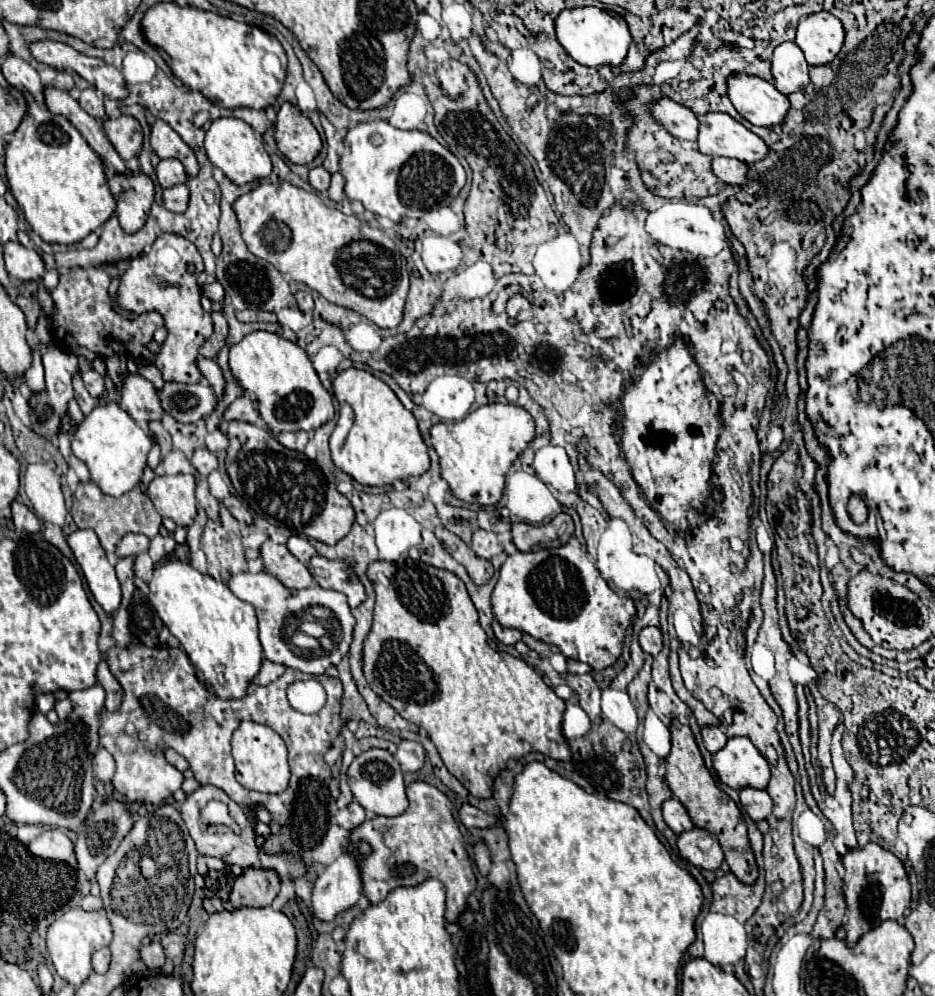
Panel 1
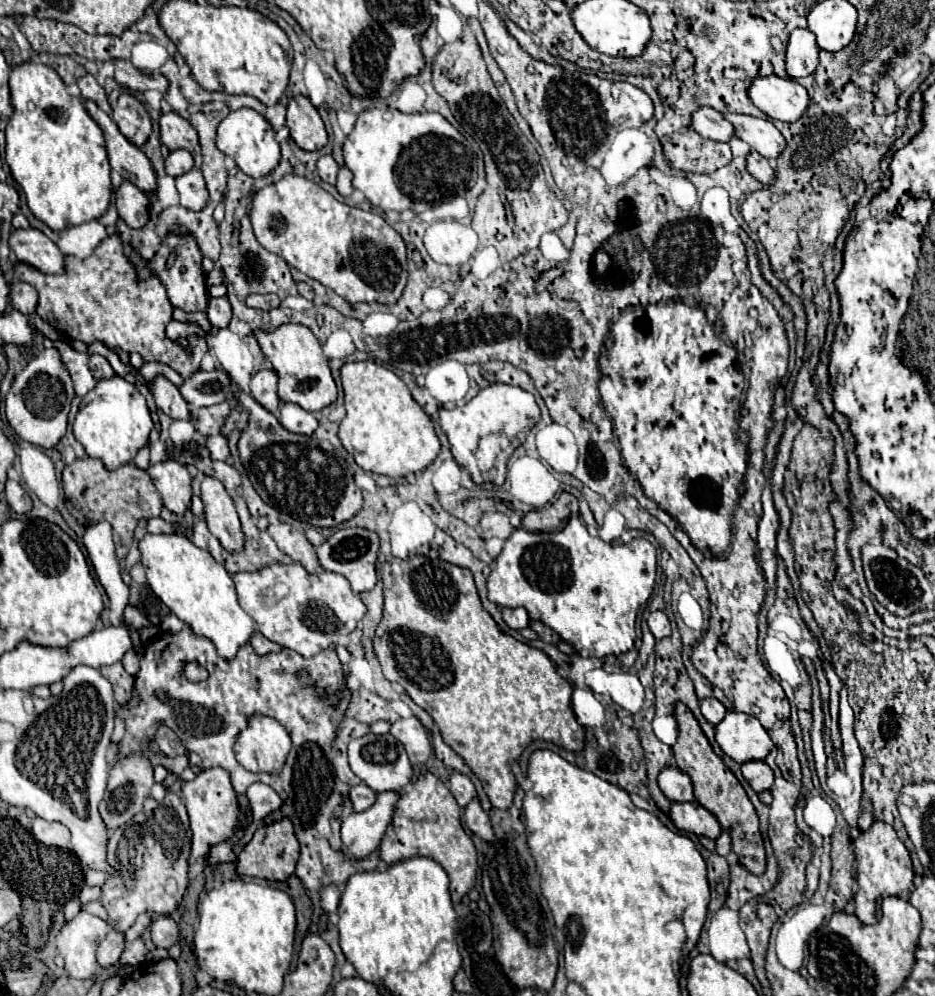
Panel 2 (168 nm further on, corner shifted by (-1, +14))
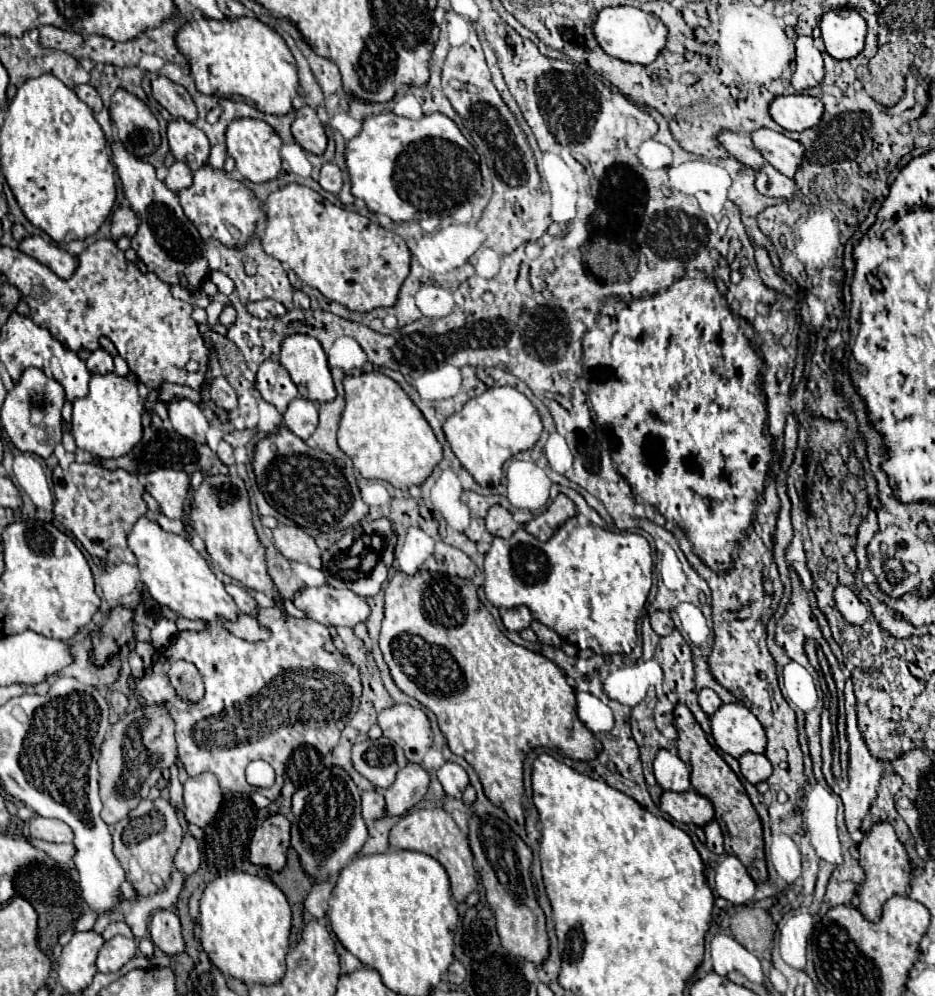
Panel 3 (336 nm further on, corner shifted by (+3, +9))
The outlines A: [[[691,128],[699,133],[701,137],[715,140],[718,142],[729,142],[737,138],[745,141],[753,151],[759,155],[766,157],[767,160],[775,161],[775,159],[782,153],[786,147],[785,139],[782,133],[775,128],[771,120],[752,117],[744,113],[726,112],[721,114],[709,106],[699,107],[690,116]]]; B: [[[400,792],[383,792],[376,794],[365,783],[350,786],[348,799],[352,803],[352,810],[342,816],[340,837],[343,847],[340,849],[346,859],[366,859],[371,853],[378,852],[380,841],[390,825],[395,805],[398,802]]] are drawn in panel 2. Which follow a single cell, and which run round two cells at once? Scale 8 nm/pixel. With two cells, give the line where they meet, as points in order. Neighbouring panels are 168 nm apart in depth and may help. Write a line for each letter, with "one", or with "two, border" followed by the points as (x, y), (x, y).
A: two, border (723, 114), (722, 116), (733, 127), (734, 137)
B: two, border (378, 794), (374, 803), (367, 808), (360, 811), (351, 811)

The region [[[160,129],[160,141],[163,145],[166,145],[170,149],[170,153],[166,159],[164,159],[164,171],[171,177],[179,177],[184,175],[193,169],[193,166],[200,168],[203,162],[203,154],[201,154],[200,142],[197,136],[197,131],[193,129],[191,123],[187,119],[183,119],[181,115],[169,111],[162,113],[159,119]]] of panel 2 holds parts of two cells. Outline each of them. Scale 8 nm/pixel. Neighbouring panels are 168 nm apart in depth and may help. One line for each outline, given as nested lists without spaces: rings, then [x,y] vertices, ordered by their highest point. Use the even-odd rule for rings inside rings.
[[[169,111],[162,113],[159,119],[160,141],[170,150],[188,149],[193,156],[195,167],[200,168],[203,162],[203,154],[201,154],[200,142],[197,131],[193,129],[191,123],[187,119],[183,119],[181,115]]]
[[[188,149],[171,150],[168,157],[164,159],[164,171],[175,178],[191,171],[194,165],[193,156]]]

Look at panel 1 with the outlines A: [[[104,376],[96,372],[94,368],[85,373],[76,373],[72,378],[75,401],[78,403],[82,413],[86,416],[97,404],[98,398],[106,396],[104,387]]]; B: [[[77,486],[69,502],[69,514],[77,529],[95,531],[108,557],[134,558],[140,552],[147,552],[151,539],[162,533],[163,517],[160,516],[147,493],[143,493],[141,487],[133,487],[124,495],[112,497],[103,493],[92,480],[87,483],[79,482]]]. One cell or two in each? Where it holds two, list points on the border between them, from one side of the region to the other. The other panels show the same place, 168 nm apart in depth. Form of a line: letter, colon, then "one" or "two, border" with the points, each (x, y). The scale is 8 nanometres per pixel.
A: two, border (81, 373), (85, 388), (96, 400)
B: two, border (150, 539), (145, 534), (127, 533), (115, 546), (114, 556)

